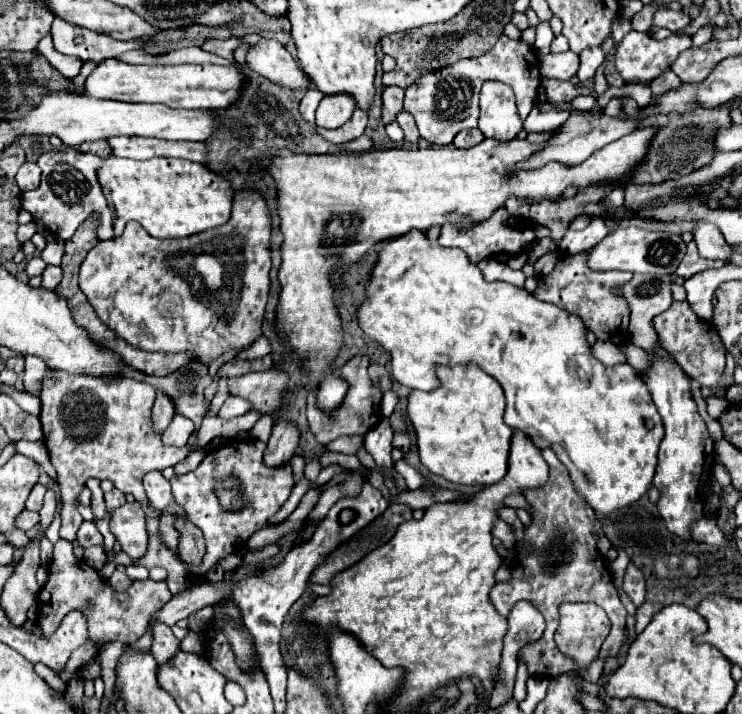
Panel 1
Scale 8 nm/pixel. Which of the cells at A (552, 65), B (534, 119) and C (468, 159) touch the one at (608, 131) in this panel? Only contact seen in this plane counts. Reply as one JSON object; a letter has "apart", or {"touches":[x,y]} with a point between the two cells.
{"A":"apart","B":{"touches":[567,119]},"C":{"touches":[565,163]}}

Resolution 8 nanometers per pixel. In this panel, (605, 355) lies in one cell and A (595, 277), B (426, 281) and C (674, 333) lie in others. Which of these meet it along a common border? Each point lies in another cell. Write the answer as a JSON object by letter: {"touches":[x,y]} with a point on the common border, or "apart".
{"A":{"touches":[610,341]},"B":{"touches":[602,362]},"C":"apart"}

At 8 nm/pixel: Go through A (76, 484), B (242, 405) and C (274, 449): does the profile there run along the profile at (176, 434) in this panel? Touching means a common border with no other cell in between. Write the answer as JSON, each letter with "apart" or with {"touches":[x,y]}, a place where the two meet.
{"A":{"touches":[170,445]},"B":"apart","C":"apart"}

